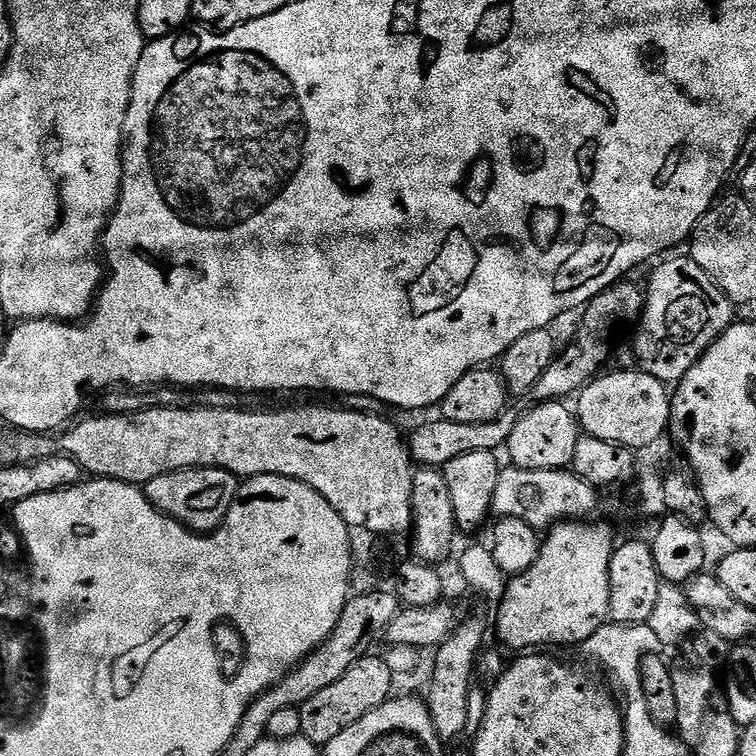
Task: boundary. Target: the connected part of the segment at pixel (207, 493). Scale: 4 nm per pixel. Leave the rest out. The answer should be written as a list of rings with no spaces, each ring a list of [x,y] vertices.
[[[187,468],[150,478],[150,482],[142,485],[142,491],[144,499],[149,500],[163,516],[176,520],[191,532],[207,534],[226,518],[240,485],[238,477],[221,468]]]

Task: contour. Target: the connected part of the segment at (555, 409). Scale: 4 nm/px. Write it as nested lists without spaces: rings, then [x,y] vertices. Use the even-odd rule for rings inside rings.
[[[540,402],[529,410],[525,416],[521,415],[514,426],[514,434],[510,434],[506,445],[506,453],[513,465],[526,470],[554,470],[555,468],[567,469],[574,458],[574,446],[578,446],[582,429],[576,419],[576,413],[571,407],[567,408],[564,402]]]

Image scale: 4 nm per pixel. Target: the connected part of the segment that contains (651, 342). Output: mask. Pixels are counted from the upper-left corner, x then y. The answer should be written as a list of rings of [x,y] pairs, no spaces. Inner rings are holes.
[[[687,255],[677,260],[657,263],[652,277],[646,283],[644,293],[644,313],[635,325],[636,337],[632,340],[632,352],[636,355],[639,371],[658,378],[662,383],[675,386],[702,358],[702,354],[720,335],[734,323],[734,309],[728,295]]]

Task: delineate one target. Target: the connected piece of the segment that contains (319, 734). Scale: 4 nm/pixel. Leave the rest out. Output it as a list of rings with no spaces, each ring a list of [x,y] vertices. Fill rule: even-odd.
[[[375,654],[363,656],[358,662],[354,662],[354,666],[350,666],[350,670],[346,670],[346,674],[342,674],[342,678],[338,678],[338,682],[326,686],[326,690],[314,694],[310,702],[300,705],[300,735],[317,746],[330,743],[334,738],[338,738],[338,734],[342,734],[342,730],[366,718],[370,710],[385,704],[393,695],[392,682],[394,675],[384,658],[379,655],[376,657]]]

